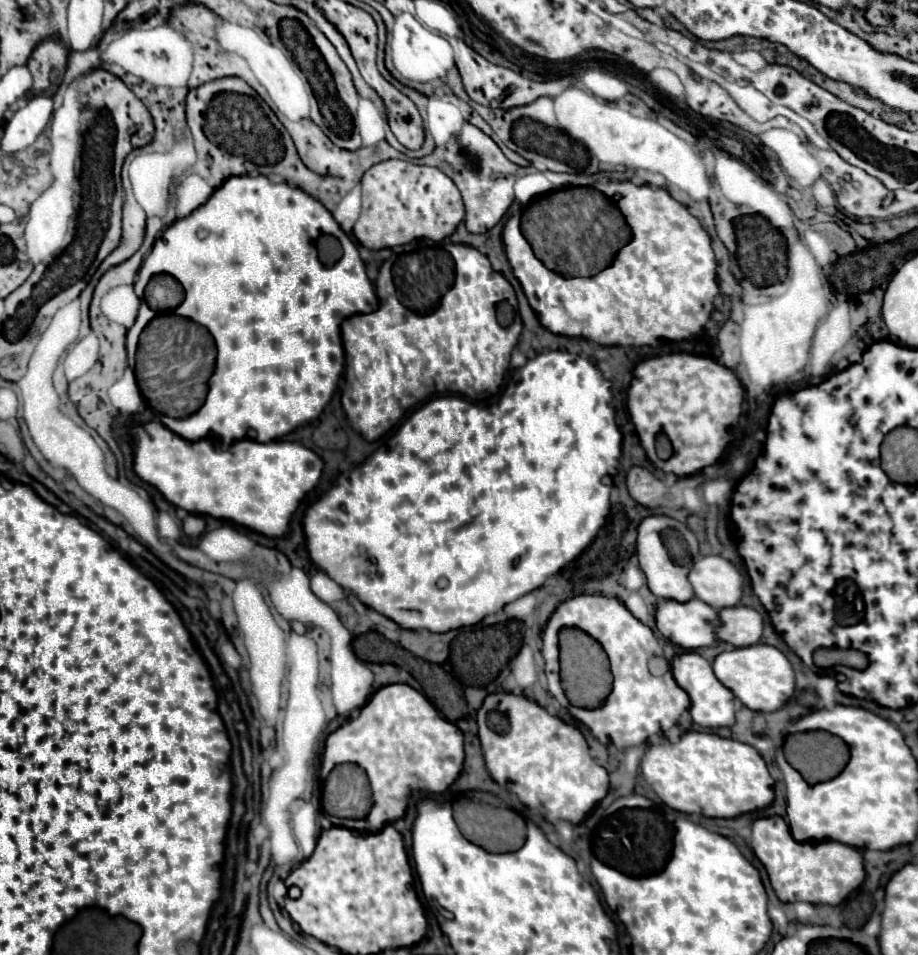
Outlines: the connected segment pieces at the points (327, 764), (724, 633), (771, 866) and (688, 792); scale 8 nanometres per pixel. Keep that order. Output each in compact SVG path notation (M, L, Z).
M386 685L374 693L356 719L326 739L320 777L324 779L336 763L356 763L368 773L374 807L366 821L380 831L406 813L412 793L444 793L460 777L464 735L410 685Z
M726 607L720 613L722 627L716 631L718 639L730 643L734 647L750 647L756 645L762 637L762 615L752 607Z
M774 815L756 819L752 823L752 847L756 857L764 863L770 883L780 901L806 901L814 905L840 905L854 889L864 883L864 857L858 849L836 843L796 843L788 831L788 823Z
M688 731L678 743L670 745L652 745L642 759L642 775L654 789L654 793L672 809L682 813L696 813L704 817L722 817L732 819L742 813L764 809L774 801L774 779L768 773L766 761L762 755L740 741L722 739L712 733Z

